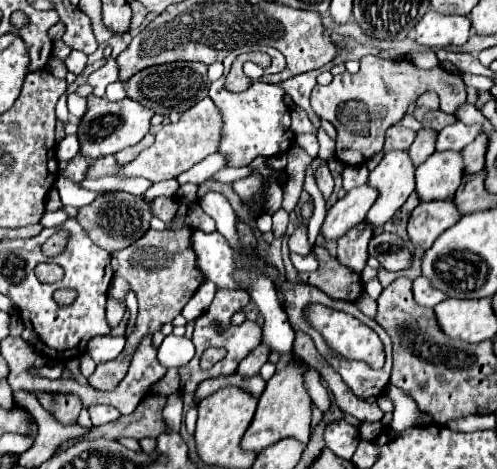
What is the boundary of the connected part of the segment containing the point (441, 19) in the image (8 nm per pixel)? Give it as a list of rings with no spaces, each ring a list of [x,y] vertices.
[[[429,10],[425,18],[415,26],[417,44],[429,48],[445,48],[445,46],[461,46],[467,42],[471,30],[471,22],[467,16],[445,16]]]

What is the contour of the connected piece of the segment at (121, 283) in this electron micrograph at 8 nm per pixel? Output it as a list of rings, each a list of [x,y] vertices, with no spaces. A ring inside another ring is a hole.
[[[115,276],[109,286],[109,298],[117,300],[117,302],[125,302],[127,292],[129,292],[129,284],[121,276]]]

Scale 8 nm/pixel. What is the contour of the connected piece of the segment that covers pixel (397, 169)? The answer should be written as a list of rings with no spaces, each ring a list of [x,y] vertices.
[[[395,150],[395,154],[385,154],[383,160],[375,166],[375,170],[369,172],[369,180],[367,184],[373,186],[379,196],[375,200],[375,204],[371,206],[371,210],[367,212],[367,224],[371,230],[381,230],[383,224],[387,220],[391,220],[391,216],[405,204],[405,200],[409,198],[409,194],[415,190],[415,180],[413,180],[413,164],[409,162],[409,156],[407,156],[407,150]]]

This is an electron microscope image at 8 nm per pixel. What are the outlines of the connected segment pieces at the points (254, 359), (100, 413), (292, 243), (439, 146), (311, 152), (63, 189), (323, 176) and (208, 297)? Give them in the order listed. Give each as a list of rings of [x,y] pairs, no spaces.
[[[257,346],[257,348],[239,364],[237,374],[241,374],[241,376],[255,376],[255,374],[259,374],[261,366],[267,362],[267,356],[269,356],[269,352],[267,352],[263,346]]]
[[[91,406],[89,408],[89,414],[91,414],[91,420],[93,420],[93,424],[95,426],[99,426],[99,424],[107,424],[107,422],[115,422],[115,420],[119,420],[119,410],[117,408],[113,408],[113,406]]]
[[[297,228],[293,232],[293,236],[289,238],[289,250],[297,252],[301,256],[309,254],[309,242],[307,242],[307,230],[305,228]]]
[[[455,120],[455,124],[445,126],[439,134],[437,134],[437,142],[435,142],[435,150],[437,152],[445,152],[445,150],[453,150],[459,152],[461,148],[465,148],[469,142],[473,142],[477,138],[479,130],[477,126],[467,126],[459,120]]]
[[[314,134],[296,136],[296,142],[309,156],[317,157],[317,137]]]
[[[63,176],[57,178],[57,190],[59,190],[59,196],[61,196],[61,202],[63,206],[85,206],[85,204],[91,204],[97,196],[97,192],[89,192],[89,190],[83,190],[79,188],[77,182],[71,182]]]
[[[321,166],[321,168],[317,170],[315,178],[317,178],[317,186],[319,186],[323,198],[329,200],[329,196],[333,194],[333,176],[331,176],[329,168],[327,168],[327,166]]]
[[[205,281],[195,292],[189,302],[183,308],[181,315],[189,320],[194,320],[207,311],[216,293],[216,285],[211,281]]]

